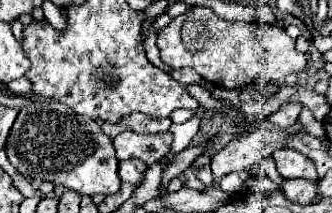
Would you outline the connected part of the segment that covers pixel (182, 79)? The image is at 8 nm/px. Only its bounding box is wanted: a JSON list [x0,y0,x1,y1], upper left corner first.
[171,69,201,85]

